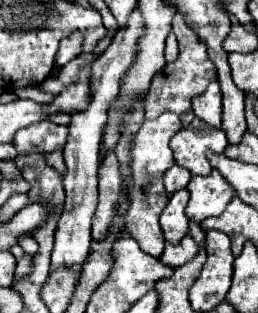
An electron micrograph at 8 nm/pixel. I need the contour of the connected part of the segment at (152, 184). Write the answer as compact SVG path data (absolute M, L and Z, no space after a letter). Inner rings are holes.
M165 112L155 120L143 120L135 134L135 142L131 148L131 170L133 170L133 184L129 186L129 208L123 212L123 228L125 236L139 242L141 250L151 256L161 256L163 252L163 232L159 226L159 214L167 204L167 192L163 188L163 174L175 164L173 152L169 148L171 138L181 130L181 120L173 112Z

